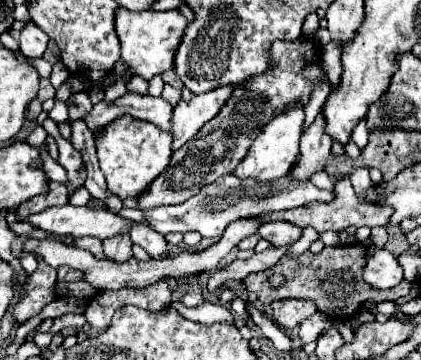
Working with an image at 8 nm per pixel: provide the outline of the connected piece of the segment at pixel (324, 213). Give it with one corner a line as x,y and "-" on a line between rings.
349,176
341,178
337,182
337,194
339,200
331,202
331,204
321,204
321,202
311,202
307,206
301,208
293,208
293,210
285,210
285,212
267,212
267,214
259,214
259,222
267,224
267,222
275,222
275,220
285,220
291,222
299,228
315,228
317,232
327,232
327,230
345,230
347,226
367,226
367,228
375,228
375,226
387,226
389,218
393,214
391,206
381,206
381,204
371,204
371,202
361,202
355,194
355,190
351,184

